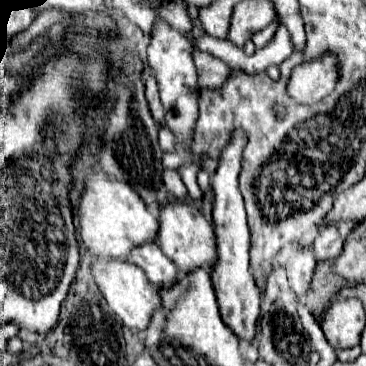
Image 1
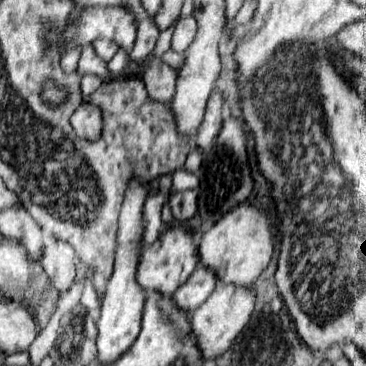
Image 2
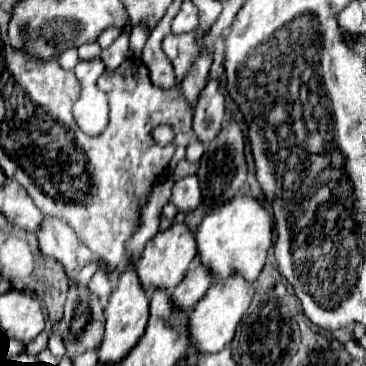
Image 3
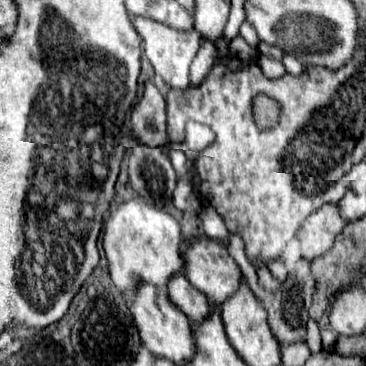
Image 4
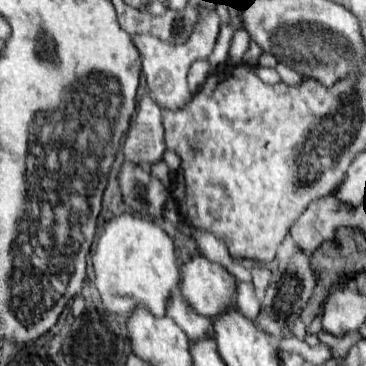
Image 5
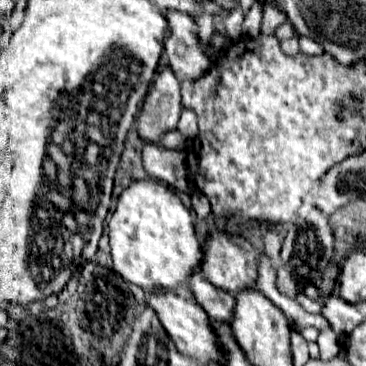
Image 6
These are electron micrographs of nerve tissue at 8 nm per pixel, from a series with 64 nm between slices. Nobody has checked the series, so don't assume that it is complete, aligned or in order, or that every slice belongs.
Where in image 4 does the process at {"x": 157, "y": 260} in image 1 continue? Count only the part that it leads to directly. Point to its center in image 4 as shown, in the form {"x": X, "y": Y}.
{"x": 193, "y": 303}

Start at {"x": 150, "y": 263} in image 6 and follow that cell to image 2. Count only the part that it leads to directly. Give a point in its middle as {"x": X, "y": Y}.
{"x": 238, "y": 248}

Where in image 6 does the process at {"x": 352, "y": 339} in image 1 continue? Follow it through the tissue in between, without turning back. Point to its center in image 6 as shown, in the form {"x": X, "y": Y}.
{"x": 360, "y": 275}

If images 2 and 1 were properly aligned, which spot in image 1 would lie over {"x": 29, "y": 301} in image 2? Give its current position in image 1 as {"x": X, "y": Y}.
{"x": 330, "y": 292}

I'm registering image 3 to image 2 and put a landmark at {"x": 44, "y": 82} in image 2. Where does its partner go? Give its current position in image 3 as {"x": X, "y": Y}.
{"x": 43, "y": 72}

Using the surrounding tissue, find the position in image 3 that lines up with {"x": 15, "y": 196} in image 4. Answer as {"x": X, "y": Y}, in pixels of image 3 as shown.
{"x": 356, "y": 196}

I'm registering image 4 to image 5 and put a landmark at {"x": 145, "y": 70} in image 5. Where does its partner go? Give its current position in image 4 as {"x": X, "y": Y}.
{"x": 152, "y": 57}

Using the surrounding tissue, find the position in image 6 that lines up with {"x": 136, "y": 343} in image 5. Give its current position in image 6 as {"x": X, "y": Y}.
{"x": 148, "y": 310}

